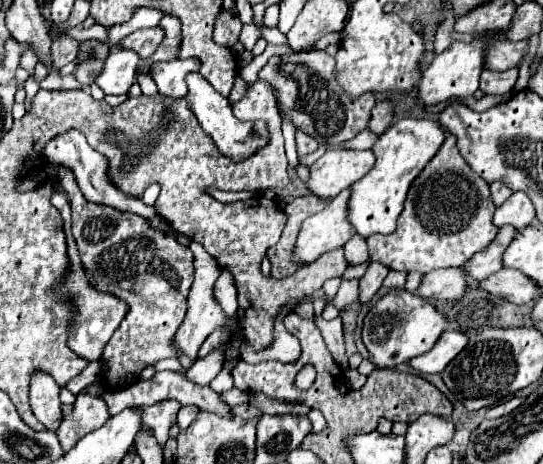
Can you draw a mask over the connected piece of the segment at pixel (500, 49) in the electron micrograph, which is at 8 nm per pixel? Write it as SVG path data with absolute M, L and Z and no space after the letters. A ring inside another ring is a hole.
M493 42L485 46L485 68L487 70L509 70L519 66L523 54L527 50L527 42Z

